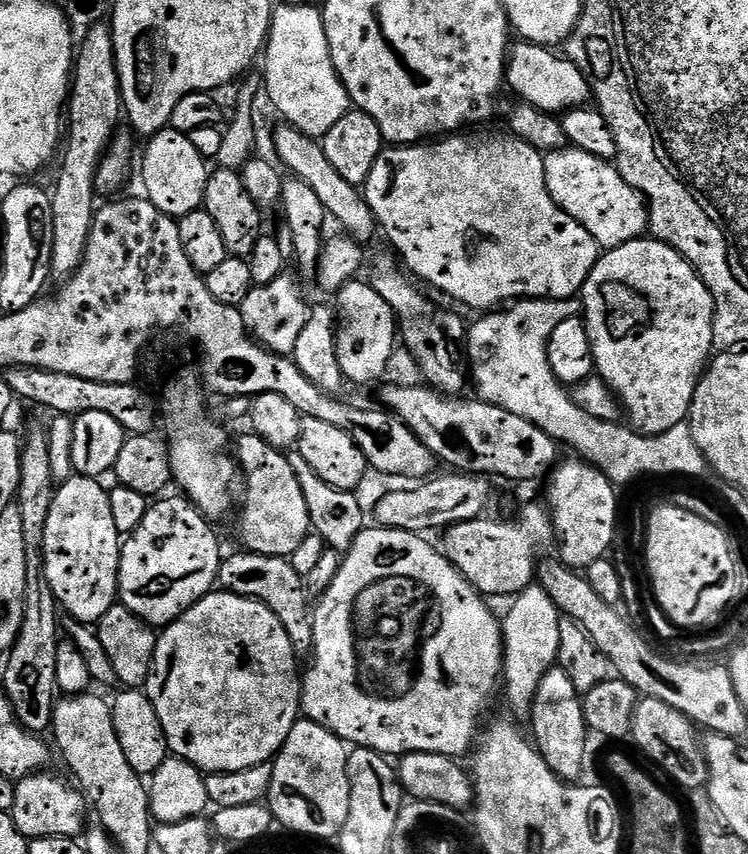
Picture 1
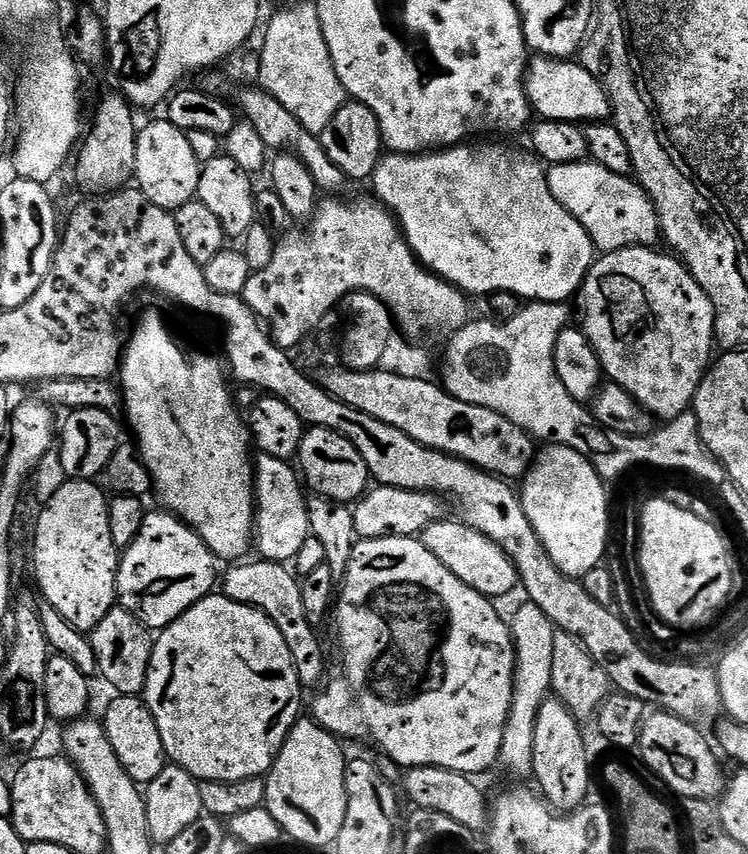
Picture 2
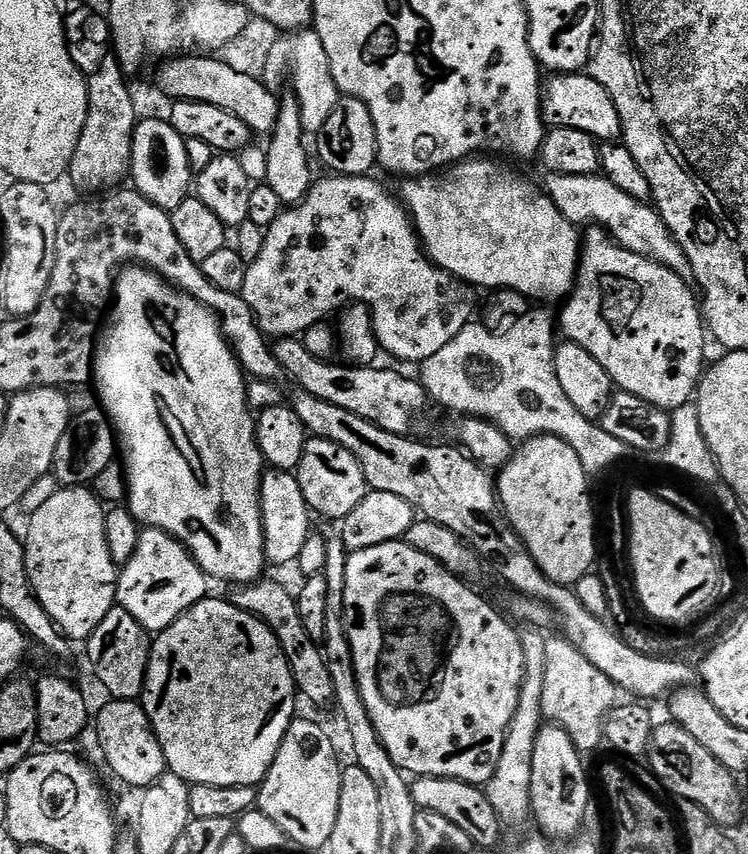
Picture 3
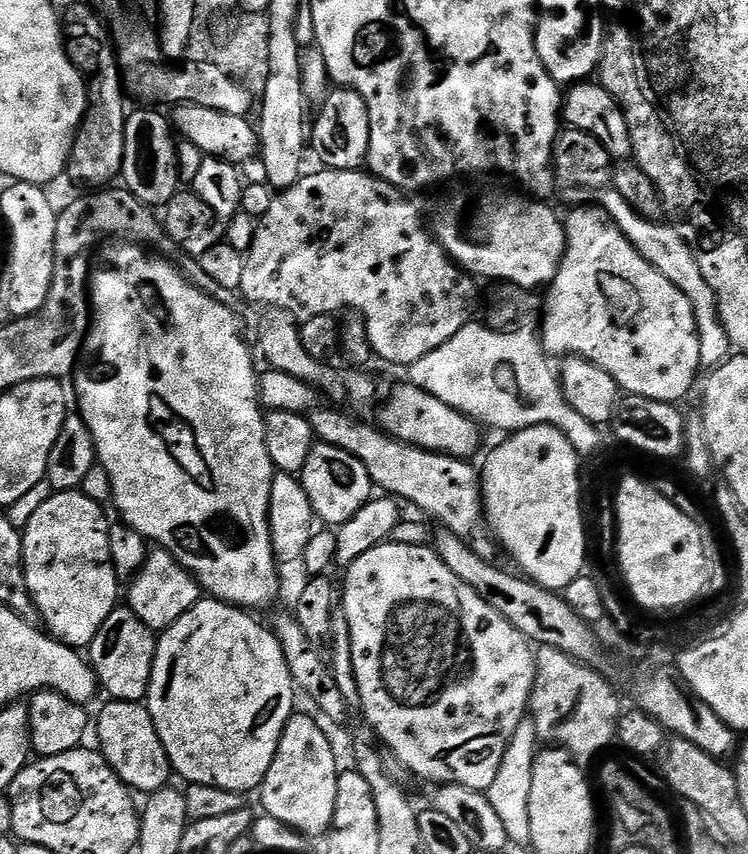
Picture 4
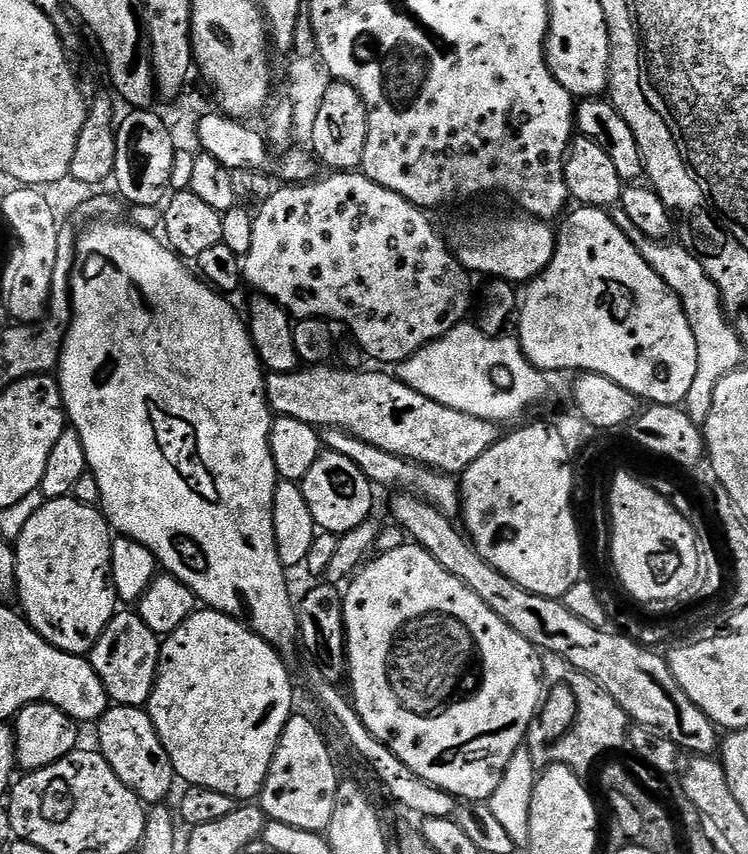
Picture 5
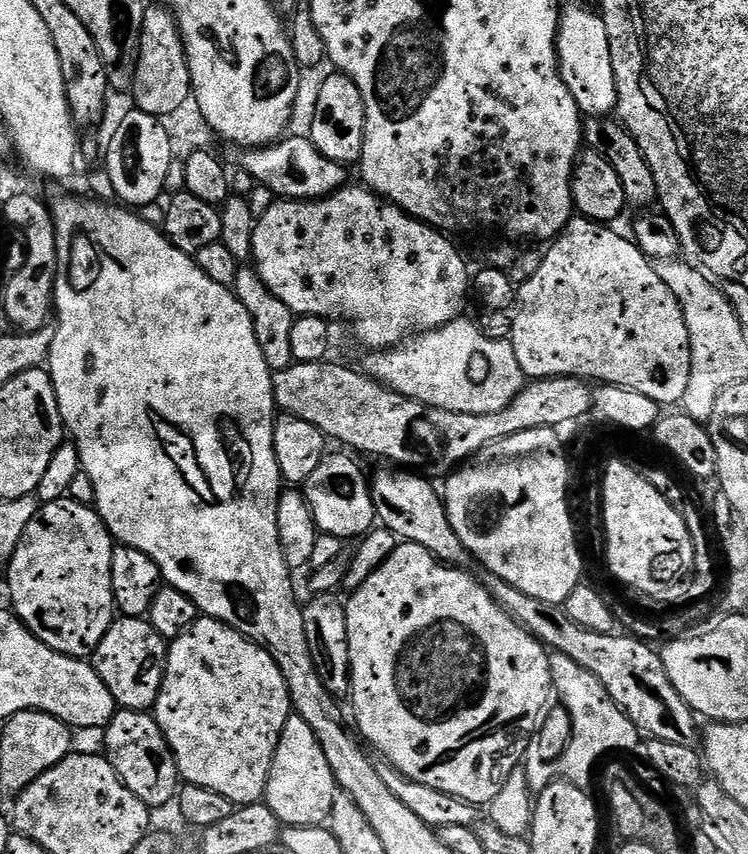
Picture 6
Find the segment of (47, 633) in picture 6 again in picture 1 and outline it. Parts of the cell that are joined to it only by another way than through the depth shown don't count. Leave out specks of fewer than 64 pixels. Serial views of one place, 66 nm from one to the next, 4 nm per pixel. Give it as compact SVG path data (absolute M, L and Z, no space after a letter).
M78 476L63 481L57 487L50 502L50 514L46 514L44 531L44 569L46 582L54 594L57 605L72 615L73 621L89 626L99 625L100 619L118 602L120 591L120 549L122 533L114 526L114 514L110 510L109 489L103 488L94 476Z

